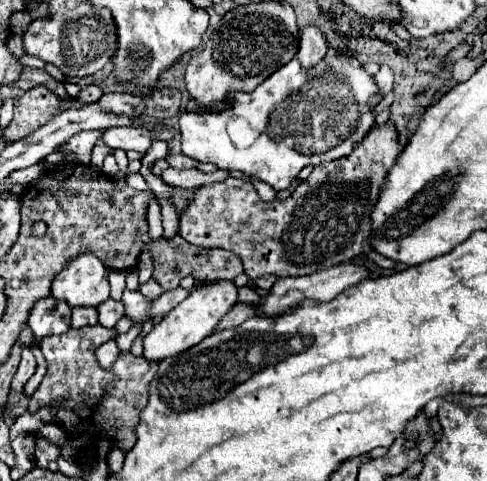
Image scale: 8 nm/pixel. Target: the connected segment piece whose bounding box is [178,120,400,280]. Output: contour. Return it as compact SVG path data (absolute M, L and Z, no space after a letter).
M392 120L382 126L374 126L352 154L328 162L324 166L314 166L308 180L300 182L298 188L286 200L260 200L254 186L246 180L226 178L224 182L204 184L196 190L192 200L180 212L180 236L200 248L222 248L234 252L248 278L260 278L266 274L276 276L306 276L316 270L324 270L342 262L348 262L364 252L370 236L370 214L376 206L380 186L384 184L386 172L400 154L398 130Z

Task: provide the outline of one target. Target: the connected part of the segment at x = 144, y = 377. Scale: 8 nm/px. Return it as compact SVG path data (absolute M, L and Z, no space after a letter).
M86 326L86 328L72 328L62 336L46 336L40 340L40 350L48 362L48 372L28 402L28 412L38 412L44 406L58 404L62 410L56 410L52 422L58 424L66 436L70 432L72 438L84 436L90 442L82 444L76 452L76 458L88 458L96 454L100 442L106 438L110 446L128 452L136 442L136 424L140 410L148 402L148 384L156 376L158 364L152 364L152 374L118 374L118 394L106 394L106 390L114 382L114 374L104 370L96 362L96 348L114 338L116 328L102 328Z

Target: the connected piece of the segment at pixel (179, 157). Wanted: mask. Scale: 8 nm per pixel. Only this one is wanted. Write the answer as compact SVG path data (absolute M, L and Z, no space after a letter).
M168 154L166 156L166 162L168 162L168 166L172 166L172 168L178 168L178 170L188 170L188 168L196 168L196 160L192 160L192 158L188 158L188 156L184 156L184 154Z

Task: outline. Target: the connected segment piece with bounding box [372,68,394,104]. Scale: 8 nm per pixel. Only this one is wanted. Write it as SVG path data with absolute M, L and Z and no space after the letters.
M380 68L380 72L374 76L376 82L378 82L378 88L380 88L380 94L376 98L372 98L372 104L378 104L386 92L392 90L392 80L394 80L394 72L390 68Z

